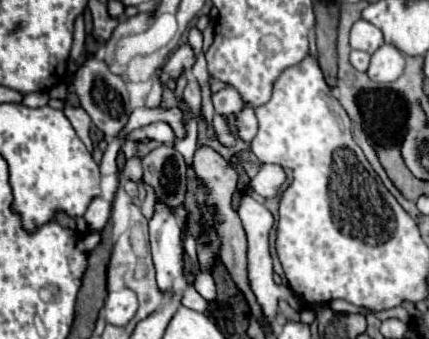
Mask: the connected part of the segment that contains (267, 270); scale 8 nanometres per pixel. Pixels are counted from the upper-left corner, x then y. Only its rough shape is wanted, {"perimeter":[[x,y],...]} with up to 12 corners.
{"perimeter":[[252,196],[240,200],[248,236],[248,278],[266,320],[278,300],[303,305],[287,286],[272,280],[272,212]]}

